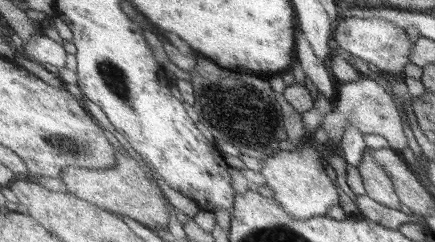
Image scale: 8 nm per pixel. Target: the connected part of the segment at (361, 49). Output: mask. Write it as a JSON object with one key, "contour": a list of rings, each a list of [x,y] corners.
{"contour":[[[347,17],[341,21],[334,34],[341,48],[351,52],[367,63],[376,65],[385,76],[405,76],[407,66],[413,64],[411,56],[416,42],[411,40],[407,29],[391,23],[381,17]]]}

